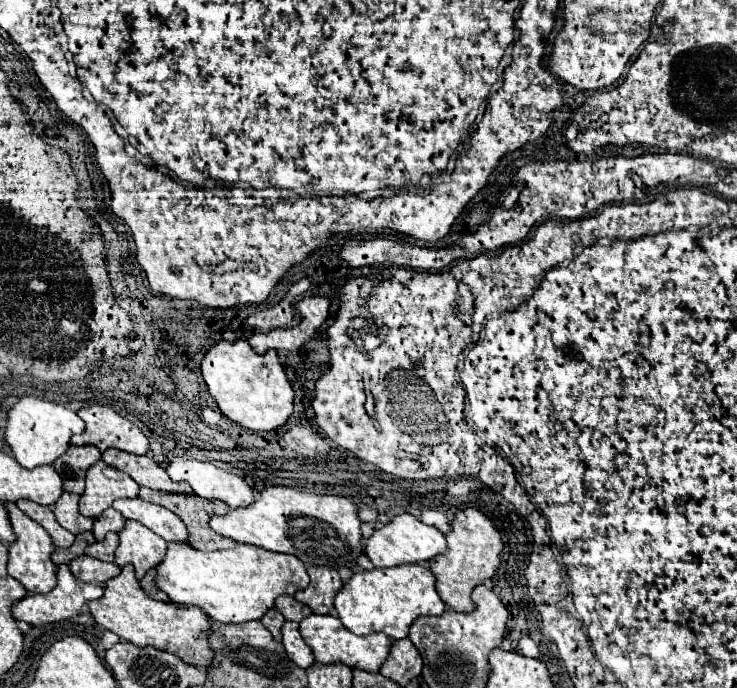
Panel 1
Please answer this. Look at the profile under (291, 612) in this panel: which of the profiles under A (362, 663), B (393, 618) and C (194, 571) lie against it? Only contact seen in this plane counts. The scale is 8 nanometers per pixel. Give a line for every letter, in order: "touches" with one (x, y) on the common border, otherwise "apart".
A: touches (304, 618)
B: apart
C: touches (280, 596)

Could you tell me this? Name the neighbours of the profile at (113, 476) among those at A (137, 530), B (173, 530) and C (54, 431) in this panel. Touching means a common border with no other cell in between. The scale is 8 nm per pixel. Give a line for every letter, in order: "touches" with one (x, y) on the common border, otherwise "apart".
A: apart
B: touches (122, 498)
C: apart

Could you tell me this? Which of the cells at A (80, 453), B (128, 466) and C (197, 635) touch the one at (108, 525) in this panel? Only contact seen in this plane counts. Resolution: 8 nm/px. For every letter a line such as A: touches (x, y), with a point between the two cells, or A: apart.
A: apart
B: apart
C: apart

